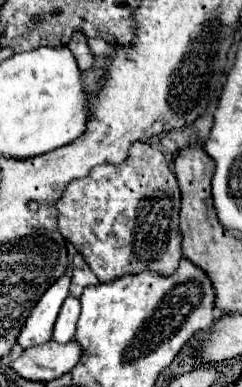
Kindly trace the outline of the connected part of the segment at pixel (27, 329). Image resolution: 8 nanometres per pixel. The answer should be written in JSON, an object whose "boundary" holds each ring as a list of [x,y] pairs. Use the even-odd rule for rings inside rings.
{"boundary":[[[61,276],[37,302],[37,306],[33,308],[33,312],[27,318],[27,326],[21,328],[21,334],[17,338],[17,342],[23,348],[31,348],[37,344],[45,344],[51,340],[51,332],[59,314],[59,308],[63,304],[63,300],[69,294],[69,284],[71,278],[69,276]]]}

